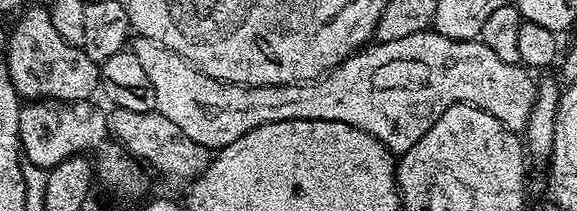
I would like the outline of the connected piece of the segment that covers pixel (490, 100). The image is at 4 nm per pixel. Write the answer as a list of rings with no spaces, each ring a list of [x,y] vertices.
[[[427,30],[417,32],[416,34],[408,34],[408,38],[396,38],[396,42],[384,42],[383,44],[376,42],[371,46],[355,52],[343,64],[338,65],[337,68],[331,68],[326,75],[320,76],[316,80],[303,82],[301,84],[281,84],[280,86],[256,86],[255,88],[247,88],[245,84],[223,84],[222,81],[216,78],[204,75],[199,68],[195,68],[193,64],[188,63],[183,56],[176,54],[172,50],[168,50],[168,46],[160,46],[160,42],[152,42],[152,38],[135,35],[132,40],[132,51],[136,54],[137,60],[142,63],[144,71],[147,72],[148,78],[152,82],[152,87],[156,89],[156,111],[164,114],[164,118],[169,118],[175,126],[180,126],[180,130],[184,130],[184,134],[188,134],[188,138],[193,138],[194,141],[200,142],[200,146],[211,150],[228,146],[232,142],[236,142],[236,138],[244,138],[244,134],[248,134],[248,130],[256,130],[256,126],[264,126],[268,122],[323,120],[324,122],[344,122],[348,126],[356,126],[360,130],[372,134],[372,138],[379,140],[391,154],[401,154],[412,150],[412,146],[416,146],[416,142],[420,142],[420,138],[424,138],[424,134],[428,134],[428,130],[432,130],[436,118],[440,118],[440,114],[444,114],[444,110],[448,110],[457,104],[476,106],[480,110],[492,114],[492,118],[496,118],[510,132],[525,133],[526,127],[528,126],[528,118],[532,114],[532,106],[536,102],[538,84],[536,80],[530,77],[533,75],[522,64],[504,62],[504,58],[500,58],[492,50],[488,50],[488,46],[484,46],[481,39],[453,40],[452,38],[444,38],[444,34],[440,34],[439,32]]]

